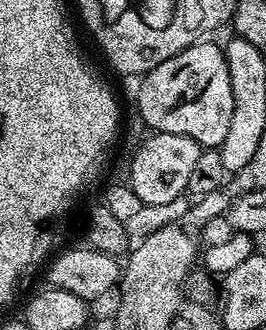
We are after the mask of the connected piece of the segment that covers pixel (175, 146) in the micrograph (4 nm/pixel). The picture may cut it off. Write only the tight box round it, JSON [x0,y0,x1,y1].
[126,132,202,207]

